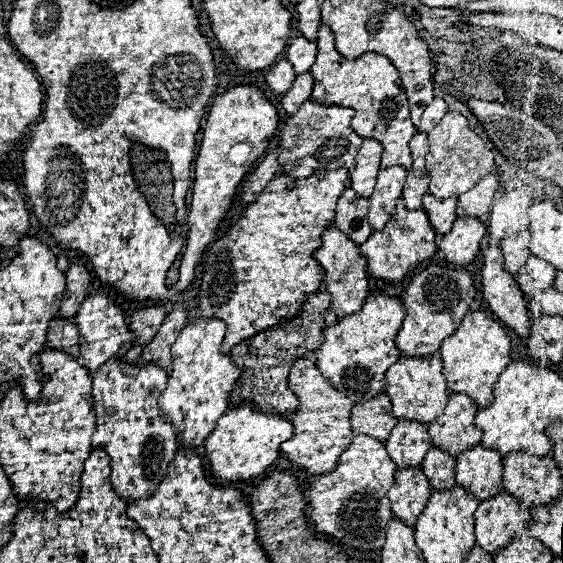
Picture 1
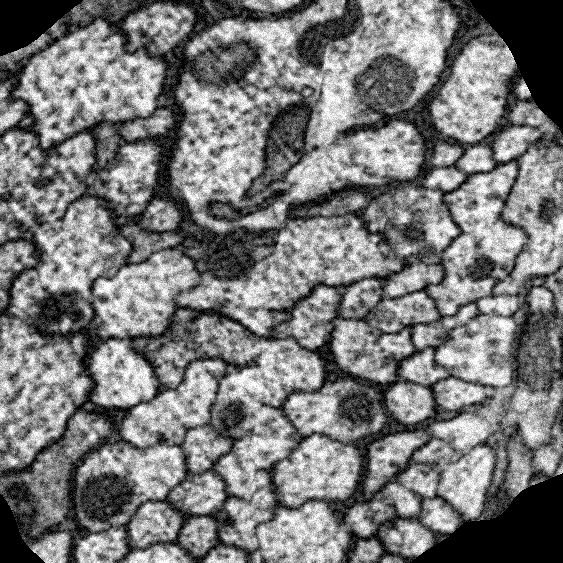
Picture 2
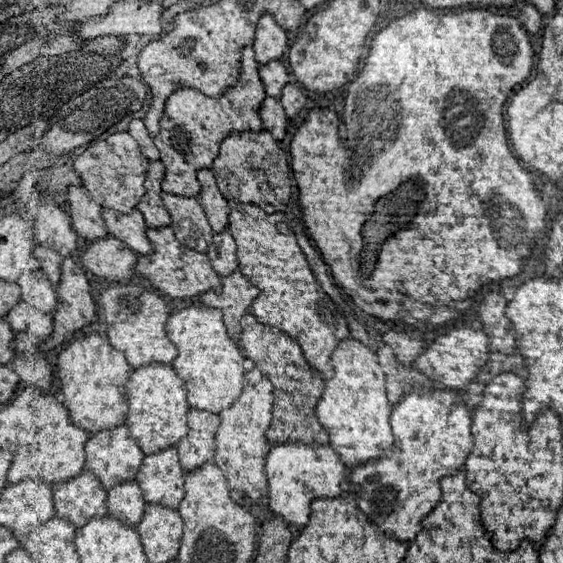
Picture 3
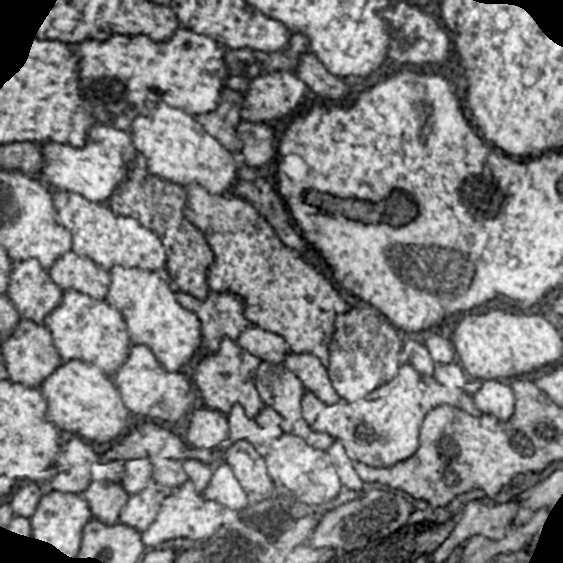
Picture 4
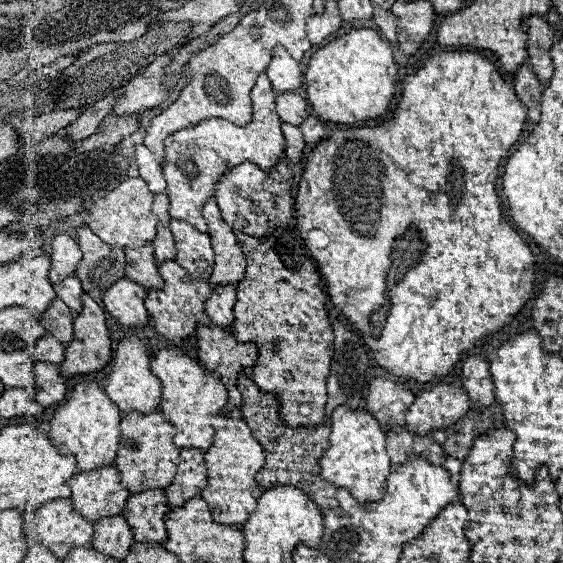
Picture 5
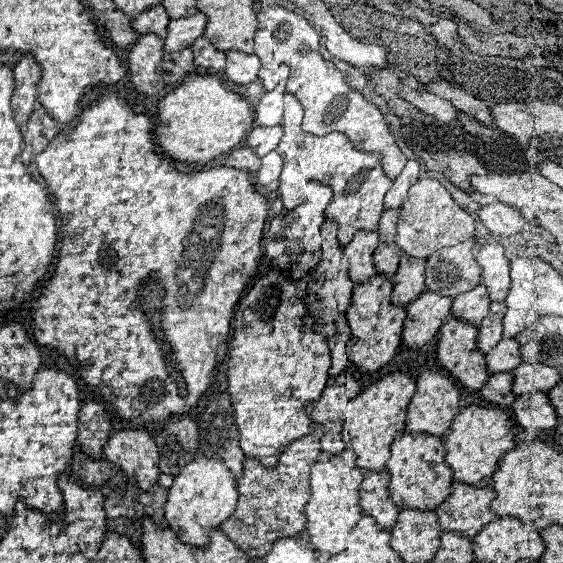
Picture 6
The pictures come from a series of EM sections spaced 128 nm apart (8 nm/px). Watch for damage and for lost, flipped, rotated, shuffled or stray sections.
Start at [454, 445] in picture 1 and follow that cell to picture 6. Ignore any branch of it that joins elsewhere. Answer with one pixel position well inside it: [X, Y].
[468, 510]

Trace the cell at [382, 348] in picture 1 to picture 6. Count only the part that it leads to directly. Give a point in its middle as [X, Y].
[376, 419]

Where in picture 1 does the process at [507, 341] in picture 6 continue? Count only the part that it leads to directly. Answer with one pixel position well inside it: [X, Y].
[554, 302]

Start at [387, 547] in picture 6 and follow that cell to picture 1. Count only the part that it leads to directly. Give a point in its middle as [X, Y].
[353, 504]

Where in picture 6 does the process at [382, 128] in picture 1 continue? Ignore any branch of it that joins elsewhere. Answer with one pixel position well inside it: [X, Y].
[359, 189]

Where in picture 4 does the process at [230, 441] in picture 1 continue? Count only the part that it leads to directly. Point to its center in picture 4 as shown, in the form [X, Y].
[91, 171]

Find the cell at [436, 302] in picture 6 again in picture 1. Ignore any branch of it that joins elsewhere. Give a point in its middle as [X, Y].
[462, 245]

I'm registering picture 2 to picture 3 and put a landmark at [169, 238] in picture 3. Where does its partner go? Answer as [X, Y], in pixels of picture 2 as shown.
[386, 344]

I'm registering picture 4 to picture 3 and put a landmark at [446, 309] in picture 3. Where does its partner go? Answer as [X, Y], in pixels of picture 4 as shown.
[330, 129]

